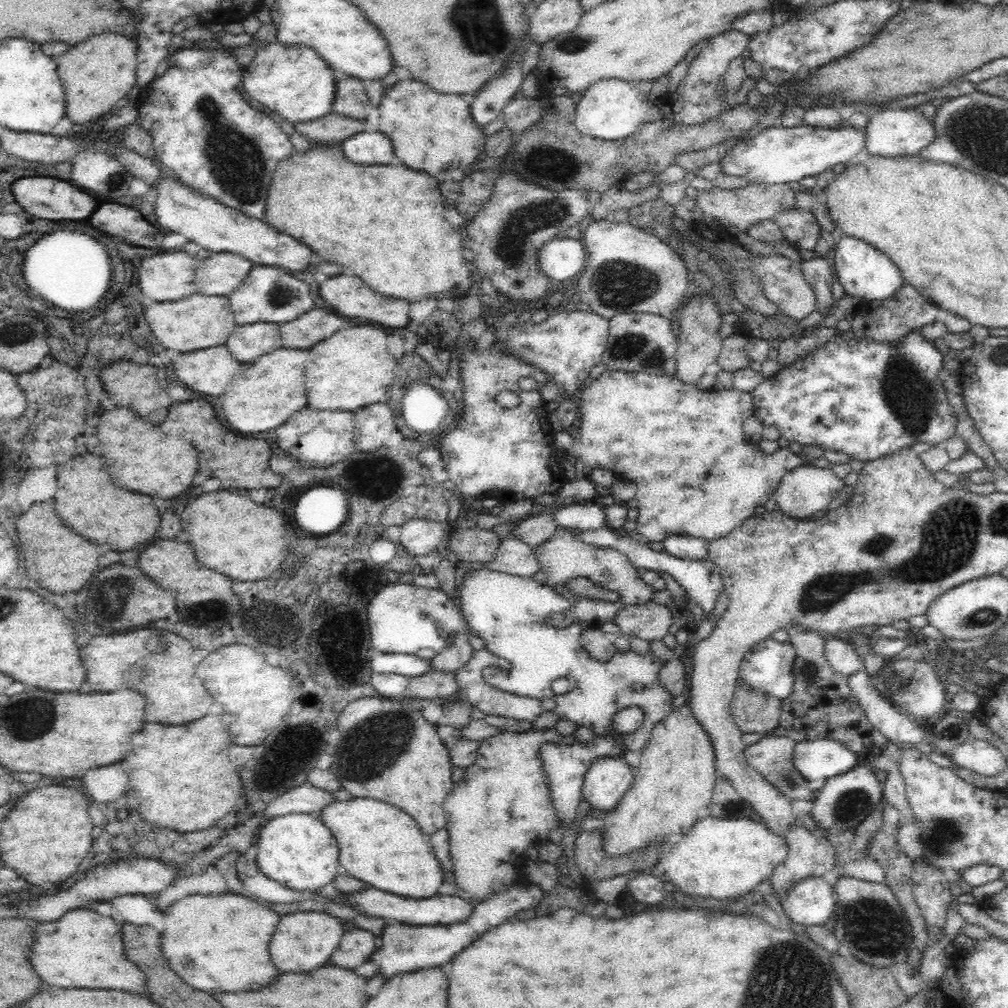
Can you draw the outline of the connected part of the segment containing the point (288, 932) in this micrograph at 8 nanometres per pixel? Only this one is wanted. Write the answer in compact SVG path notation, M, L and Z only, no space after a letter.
M320 910L302 911L292 914L281 915L278 923L278 930L272 936L270 942L270 956L279 972L310 972L318 969L330 960L332 954L342 941L342 936L346 933L343 920L335 914L328 914Z

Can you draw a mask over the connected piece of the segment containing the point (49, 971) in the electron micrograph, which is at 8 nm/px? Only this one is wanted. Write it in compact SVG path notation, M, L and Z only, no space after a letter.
M70 910L66 916L60 916L58 922L36 924L36 944L30 954L30 962L38 976L54 986L62 988L112 988L136 992L146 996L146 974L134 962L125 956L121 924L111 916L102 916L90 910Z

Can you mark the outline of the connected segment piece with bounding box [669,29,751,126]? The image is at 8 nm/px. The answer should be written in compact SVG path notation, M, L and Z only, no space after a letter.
M734 29L718 35L710 39L708 44L688 65L687 74L680 82L678 90L676 90L678 95L669 95L672 107L672 122L679 126L692 126L692 124L700 124L700 122L709 122L719 118L724 112L737 108L736 106L708 106L708 104L714 104L716 88L719 87L719 80L726 72L728 65L748 50L751 35Z

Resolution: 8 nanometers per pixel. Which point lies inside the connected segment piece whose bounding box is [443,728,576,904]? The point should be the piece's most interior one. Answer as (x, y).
(501, 806)

